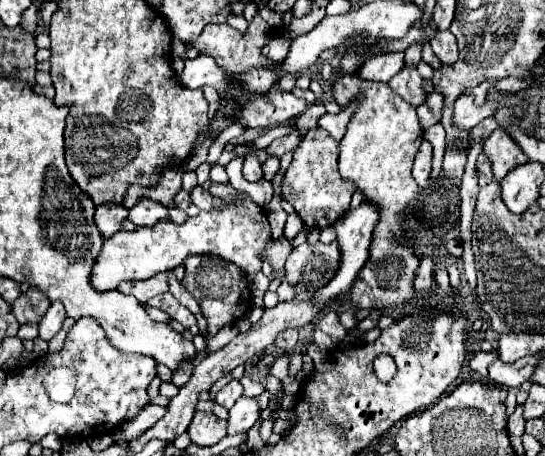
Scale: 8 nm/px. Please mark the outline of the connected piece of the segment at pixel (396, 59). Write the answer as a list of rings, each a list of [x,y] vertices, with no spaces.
[[[381,53],[375,57],[367,57],[359,75],[367,81],[387,83],[393,75],[397,75],[405,67],[405,53]]]

